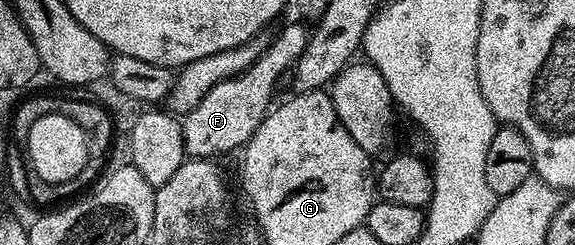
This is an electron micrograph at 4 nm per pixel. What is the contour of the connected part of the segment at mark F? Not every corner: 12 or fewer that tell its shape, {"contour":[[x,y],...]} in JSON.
{"contour":[[301,22],[181,116],[189,158],[245,148],[282,74],[310,41]]}

